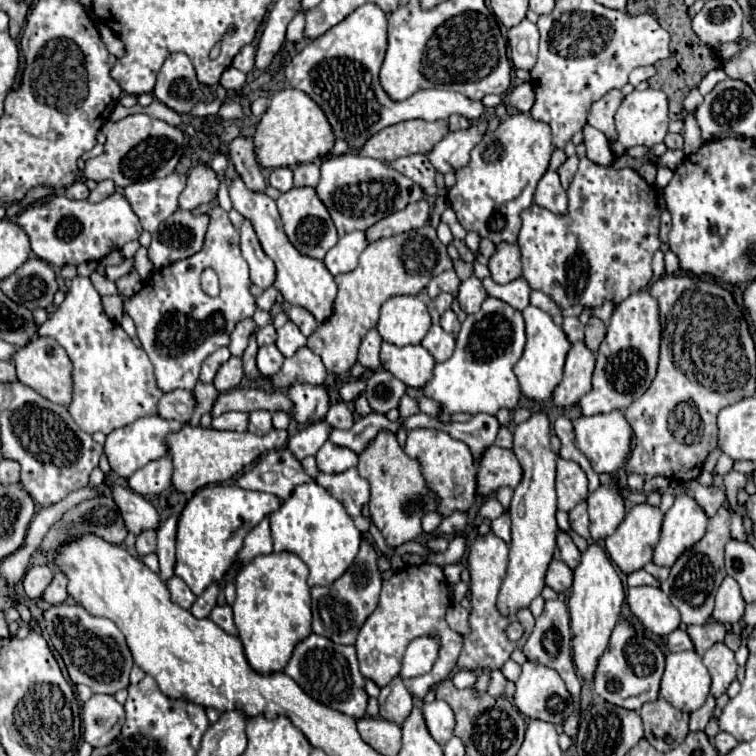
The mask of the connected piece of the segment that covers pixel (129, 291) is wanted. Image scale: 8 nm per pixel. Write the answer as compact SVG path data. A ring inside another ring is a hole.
M129 272L127 276L119 278L115 284L117 284L117 290L123 298L131 298L133 294L137 294L143 288L143 280L137 272Z

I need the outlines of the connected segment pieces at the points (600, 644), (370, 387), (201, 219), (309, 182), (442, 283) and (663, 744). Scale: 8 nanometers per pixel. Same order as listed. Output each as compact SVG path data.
M597 544L589 546L581 554L581 564L575 568L573 592L569 598L569 612L571 612L571 632L573 632L573 664L579 678L591 682L595 676L595 666L599 658L607 650L609 636L619 622L621 606L625 600L621 578L617 576L613 564L609 562L605 550Z
M377 370L367 380L365 396L371 404L371 408L379 414L387 414L391 408L397 408L399 398L405 394L407 386L399 382L391 372Z
M179 210L171 218L161 222L153 232L149 246L149 260L153 262L153 266L165 268L175 260L183 260L199 252L207 224L207 214L193 216L189 210Z
M299 164L295 170L295 188L303 188L303 186L317 186L319 182L319 166L317 164Z
M447 270L439 276L435 276L431 280L431 284L427 286L427 292L429 292L429 298L437 298L441 292L449 292L449 294L455 294L457 288L459 288L461 280L457 278L455 270Z
M661 696L655 702L645 704L639 710L639 716L643 720L645 740L659 752L673 750L685 740L689 732L689 714L679 712Z

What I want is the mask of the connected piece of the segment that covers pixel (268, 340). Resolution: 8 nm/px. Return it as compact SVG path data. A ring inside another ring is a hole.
M267 324L267 326L257 330L257 344L259 346L273 344L273 342L275 342L275 328L273 328L273 324Z

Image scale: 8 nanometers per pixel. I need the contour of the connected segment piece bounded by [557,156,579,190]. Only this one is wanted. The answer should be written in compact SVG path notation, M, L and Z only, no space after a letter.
M569 156L561 166L559 166L559 176L561 176L561 184L563 184L563 188L567 190L569 188L569 184L571 184L571 180L573 180L573 176L575 176L575 172L577 172L577 164L579 164L579 158L577 156Z

